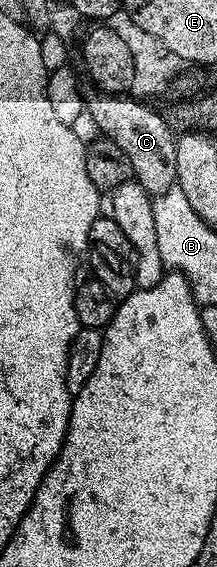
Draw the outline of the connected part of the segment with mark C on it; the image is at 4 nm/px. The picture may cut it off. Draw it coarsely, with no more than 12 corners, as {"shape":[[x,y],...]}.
{"shape":[[93,93],[87,119],[131,161],[149,195],[177,182],[164,114],[128,94]]}

